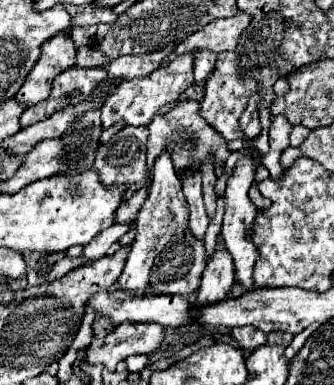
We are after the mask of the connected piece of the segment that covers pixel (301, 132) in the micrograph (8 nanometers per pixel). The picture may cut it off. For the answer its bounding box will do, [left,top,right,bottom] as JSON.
[290,126,311,147]

